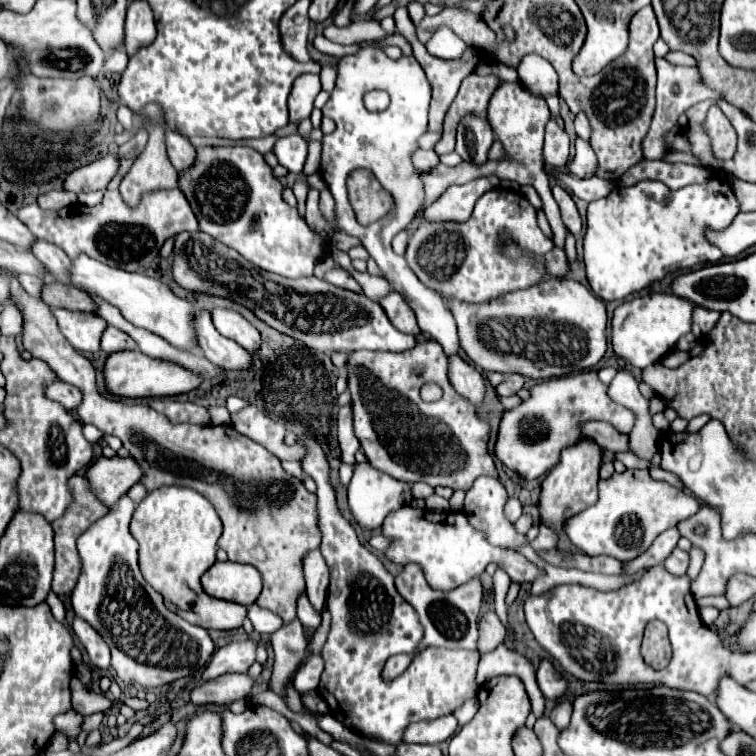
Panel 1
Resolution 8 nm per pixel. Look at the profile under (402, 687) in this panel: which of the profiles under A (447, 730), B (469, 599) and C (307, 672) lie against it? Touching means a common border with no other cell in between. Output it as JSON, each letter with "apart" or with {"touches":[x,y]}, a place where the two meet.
{"A":{"touches":[420,721]},"B":{"touches":[409,603]},"C":{"touches":[322,670]}}

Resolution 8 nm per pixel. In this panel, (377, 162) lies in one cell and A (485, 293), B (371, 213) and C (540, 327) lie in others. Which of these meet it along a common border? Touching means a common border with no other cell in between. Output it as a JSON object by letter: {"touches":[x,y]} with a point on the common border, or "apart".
{"A":{"touches":[419,279]},"B":{"touches":[379,183]},"C":{"touches":[454,320]}}

